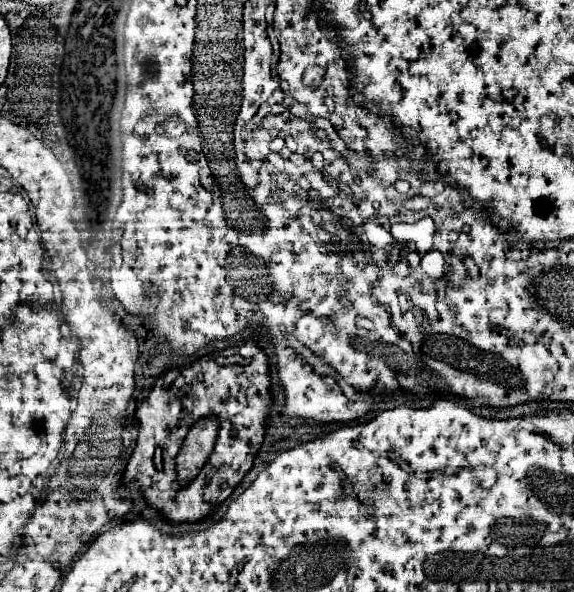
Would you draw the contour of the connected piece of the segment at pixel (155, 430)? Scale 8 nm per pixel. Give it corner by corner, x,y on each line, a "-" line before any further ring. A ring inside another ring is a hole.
256,337
238,343
236,347
240,347
240,355
248,365
220,365
216,359
204,357
192,367
180,371
176,381
168,387
164,387
164,379
160,375
148,397
138,405
136,417
140,423
140,433
134,453
126,465
124,481
128,483
136,479
150,505
164,511
172,523
198,521
206,517
216,507
216,503
222,503
252,469
254,457
264,441
266,419
268,411
272,409
268,355
260,349
-
204,415
216,415
220,423
214,455
210,455
208,463
196,479
188,481
188,485
182,485
178,481
174,461
184,435
194,425
194,421
-
158,447
162,449
160,467
154,463
154,453

